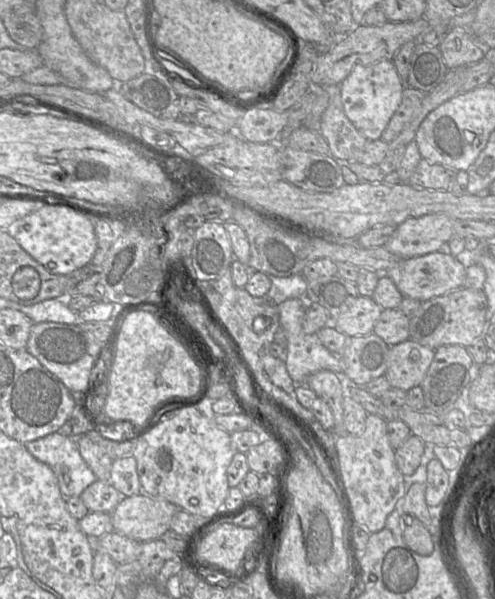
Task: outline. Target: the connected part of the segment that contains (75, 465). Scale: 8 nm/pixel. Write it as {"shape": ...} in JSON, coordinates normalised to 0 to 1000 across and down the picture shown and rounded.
{"shape":[[[111,721],[51,745],[69,765],[105,783],[131,831],[162,830],[196,801],[166,765],[152,731]]]}

